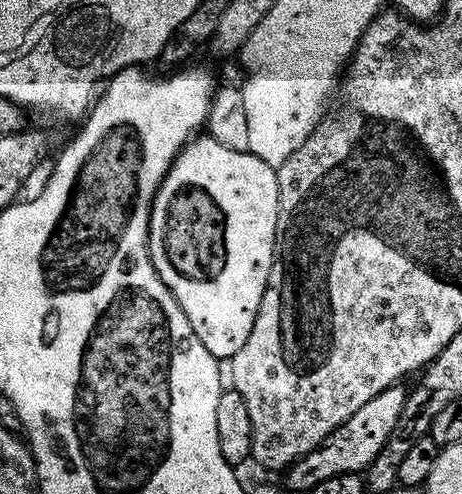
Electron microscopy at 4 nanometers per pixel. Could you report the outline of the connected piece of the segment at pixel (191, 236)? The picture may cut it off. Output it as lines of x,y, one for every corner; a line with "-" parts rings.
209,134
187,140
150,203
152,266
176,302
180,302
180,310
184,310
196,338
220,362
229,361
248,342
248,334
252,334
252,322
256,322
274,265
277,217
277,171
251,152
220,146

